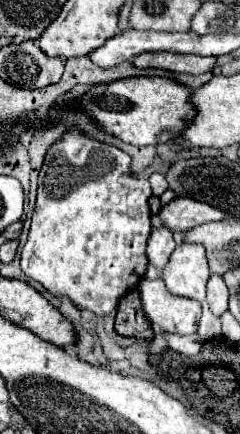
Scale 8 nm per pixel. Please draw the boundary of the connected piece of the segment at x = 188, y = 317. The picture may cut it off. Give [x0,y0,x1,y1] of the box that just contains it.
[137,279,201,335]

